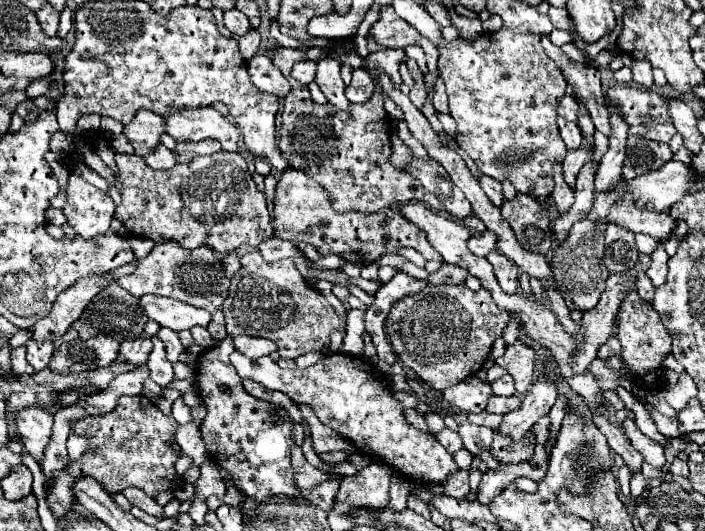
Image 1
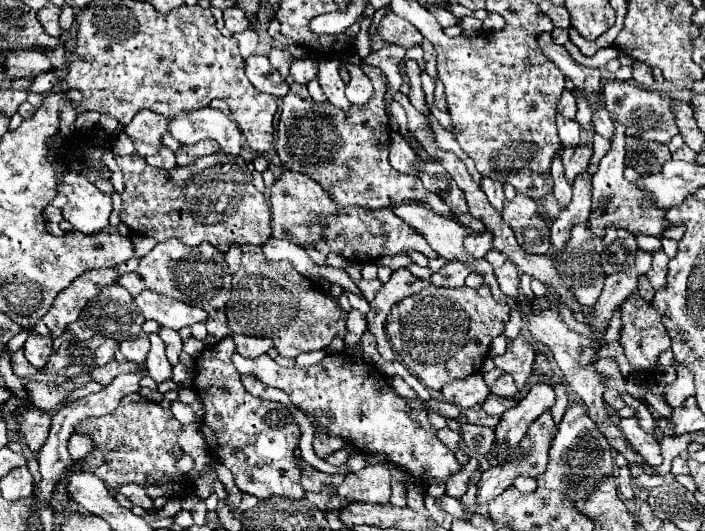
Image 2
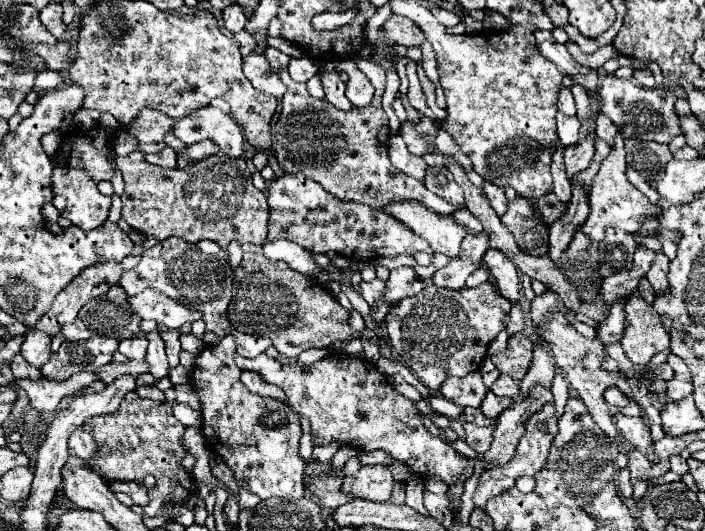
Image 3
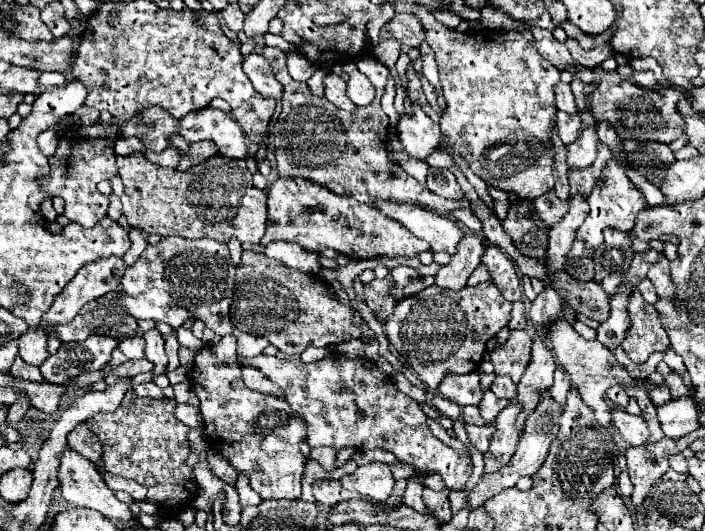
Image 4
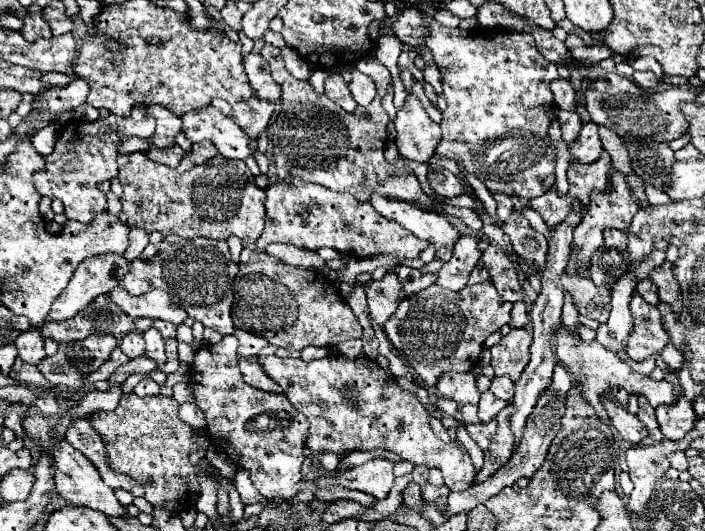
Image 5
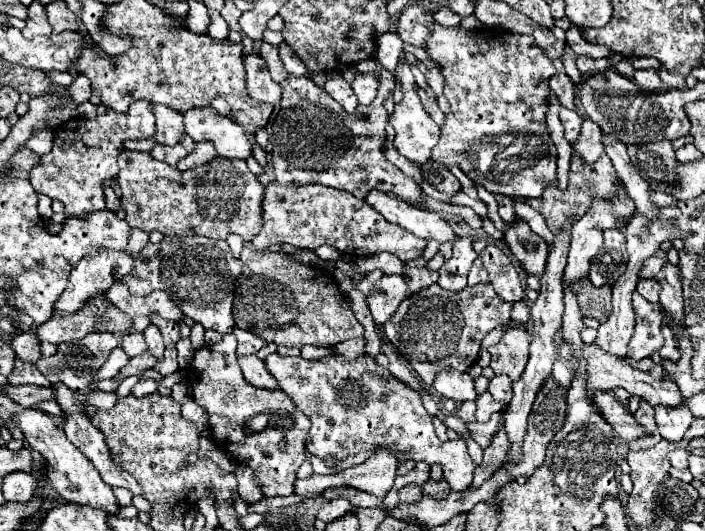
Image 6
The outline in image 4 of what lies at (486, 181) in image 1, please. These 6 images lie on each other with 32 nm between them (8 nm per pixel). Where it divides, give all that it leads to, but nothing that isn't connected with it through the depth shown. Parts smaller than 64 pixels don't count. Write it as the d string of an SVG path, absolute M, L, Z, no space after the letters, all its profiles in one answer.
M488 186L488 194L492 198L492 204L494 204L494 212L500 220L506 218L506 212L508 212L508 206L510 206L510 200L508 200L508 194L504 190L496 190L492 186Z

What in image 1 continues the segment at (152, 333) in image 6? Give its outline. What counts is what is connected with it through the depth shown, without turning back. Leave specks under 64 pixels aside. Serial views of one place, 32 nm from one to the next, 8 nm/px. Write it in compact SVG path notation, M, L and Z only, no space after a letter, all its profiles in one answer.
M152 336L152 342L154 342L154 350L150 352L150 358L148 358L148 368L150 368L150 378L160 384L160 386L168 386L172 380L174 380L174 372L172 372L172 364L168 362L166 358L166 352L164 352L164 344Z

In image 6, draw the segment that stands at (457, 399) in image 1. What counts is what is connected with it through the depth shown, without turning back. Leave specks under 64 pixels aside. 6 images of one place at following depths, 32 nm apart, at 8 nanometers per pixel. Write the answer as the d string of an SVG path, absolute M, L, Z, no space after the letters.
M456 370L440 372L440 376L434 382L434 390L440 396L452 398L458 404L462 404L466 400L476 402L476 398L478 398L478 394L474 390L474 378L470 374L460 374Z

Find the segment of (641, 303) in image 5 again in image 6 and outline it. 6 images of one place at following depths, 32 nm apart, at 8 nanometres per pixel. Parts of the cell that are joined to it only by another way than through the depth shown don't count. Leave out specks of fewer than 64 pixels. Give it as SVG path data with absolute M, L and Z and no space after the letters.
M637 291L632 297L632 308L636 312L636 330L628 342L628 356L632 360L642 360L658 352L664 344L664 336L660 332L662 312L658 304L644 300Z

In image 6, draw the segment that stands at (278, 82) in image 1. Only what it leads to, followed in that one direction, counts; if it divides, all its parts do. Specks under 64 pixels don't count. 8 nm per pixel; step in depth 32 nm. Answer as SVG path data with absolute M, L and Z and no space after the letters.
M248 54L244 58L244 66L246 66L246 82L248 82L250 96L258 102L278 104L282 90L280 90L280 84L276 84L270 78L264 58L260 54Z

